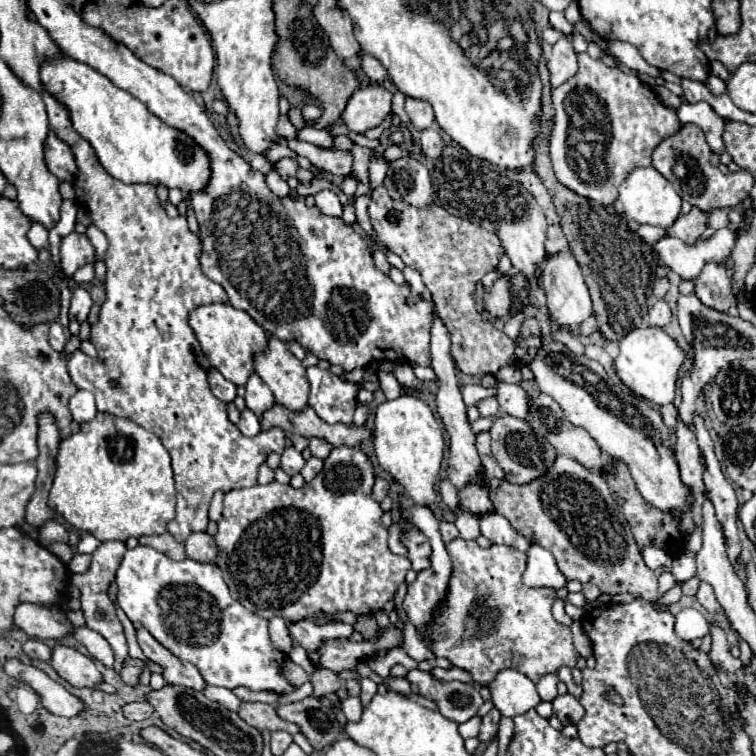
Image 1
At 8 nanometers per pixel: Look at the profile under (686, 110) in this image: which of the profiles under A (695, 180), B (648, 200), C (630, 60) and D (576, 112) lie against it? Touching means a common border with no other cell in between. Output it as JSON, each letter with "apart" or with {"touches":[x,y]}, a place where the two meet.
{"A":{"touches":[703,132]},"B":"apart","C":"apart","D":{"touches":[677,117]}}

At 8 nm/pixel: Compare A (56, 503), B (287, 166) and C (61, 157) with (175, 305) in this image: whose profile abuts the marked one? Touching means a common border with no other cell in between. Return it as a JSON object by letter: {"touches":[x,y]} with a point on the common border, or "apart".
{"A":{"touches":[165,450]},"B":"apart","C":{"touches":[69,148]}}

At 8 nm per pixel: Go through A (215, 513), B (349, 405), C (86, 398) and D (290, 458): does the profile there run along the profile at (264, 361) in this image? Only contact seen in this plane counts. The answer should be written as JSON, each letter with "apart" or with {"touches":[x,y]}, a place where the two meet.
{"A":"apart","B":{"touches":[309,386]},"C":"apart","D":"apart"}

